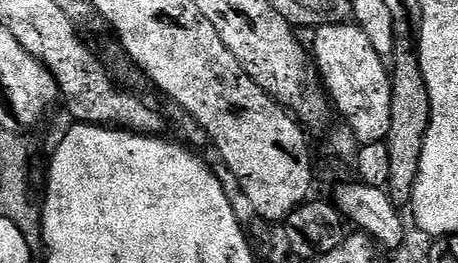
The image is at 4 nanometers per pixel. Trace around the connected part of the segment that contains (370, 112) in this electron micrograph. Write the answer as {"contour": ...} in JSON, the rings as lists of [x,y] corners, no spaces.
{"contour":[[[352,21],[332,23],[312,32],[311,58],[336,114],[355,133],[358,144],[383,143],[391,129],[391,81],[386,60],[375,53],[371,40]]]}

